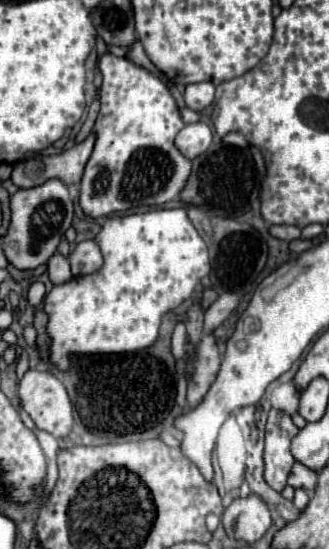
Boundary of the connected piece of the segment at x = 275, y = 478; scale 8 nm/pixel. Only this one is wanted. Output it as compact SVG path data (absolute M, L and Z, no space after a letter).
M272 409L266 421L266 447L264 447L264 481L274 489L282 491L286 487L288 473L294 465L290 453L290 441L298 433L290 415Z

